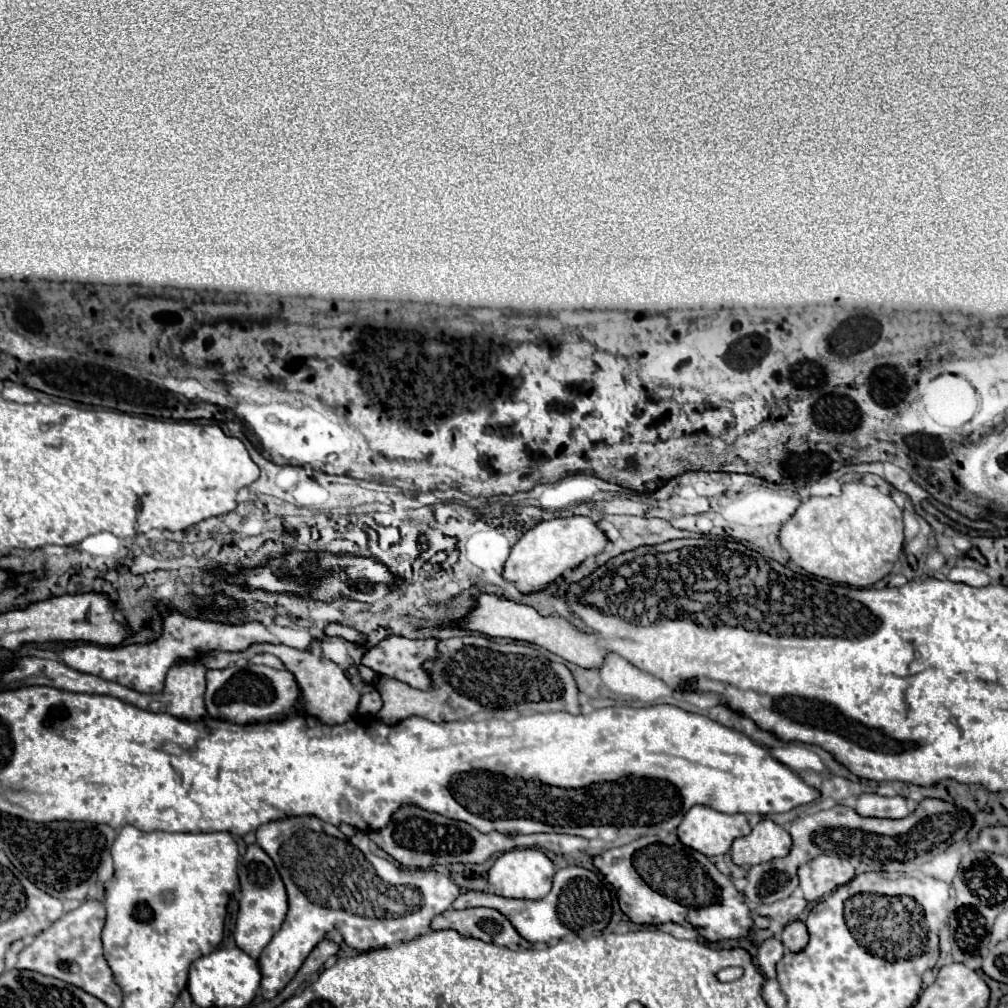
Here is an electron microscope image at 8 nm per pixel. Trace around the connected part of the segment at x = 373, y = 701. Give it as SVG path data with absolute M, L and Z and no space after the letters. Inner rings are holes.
M377 690L365 692L365 694L361 694L361 700L359 700L359 714L377 716L381 706L383 706L383 702L381 702L381 696L379 696Z

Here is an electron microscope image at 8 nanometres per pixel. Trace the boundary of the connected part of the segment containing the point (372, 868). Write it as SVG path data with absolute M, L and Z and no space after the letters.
M295 816L263 824L257 828L257 844L275 862L277 872L281 874L281 880L289 894L287 918L281 930L271 938L271 942L263 948L259 956L261 992L267 1000L275 998L287 986L287 982L297 974L309 952L330 930L339 930L344 942L359 952L393 946L397 942L427 934L431 930L431 920L451 908L453 900L459 896L459 888L449 876L435 870L397 868L379 856L373 856L365 832L357 832L353 838L347 838L337 826L327 824L315 816Z

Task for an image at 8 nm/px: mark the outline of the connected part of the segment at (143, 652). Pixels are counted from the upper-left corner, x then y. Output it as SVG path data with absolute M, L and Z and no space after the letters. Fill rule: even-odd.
M179 612L165 614L163 636L151 644L133 644L133 646L95 646L95 644L75 644L61 652L61 658L67 666L87 672L111 682L119 682L131 690L155 694L163 690L165 674L175 662L189 662L199 660L203 654L219 650L219 652L243 652L251 644L269 642L277 644L277 636L267 632L259 622L245 622L245 624L223 624L211 622L201 618L187 618Z

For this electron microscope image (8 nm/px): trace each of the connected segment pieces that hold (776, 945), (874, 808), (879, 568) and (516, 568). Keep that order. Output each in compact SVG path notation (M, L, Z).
M767 940L761 944L759 954L757 954L757 966L765 978L773 980L777 976L775 964L783 958L783 950L785 950L783 944L777 940Z
M861 794L855 812L865 818L905 818L909 814L905 798L885 798L877 794Z
M847 482L841 490L843 492L839 496L813 496L807 502L803 502L797 508L797 512L783 524L779 540L781 546L789 552L789 558L809 574L829 578L833 582L841 582L853 588L867 588L893 570L903 548L903 516L889 494L865 486L863 482Z
M571 516L571 518L553 518L539 522L535 528L523 534L523 538L513 546L503 576L513 582L521 592L535 592L549 586L559 578L567 568L579 566L585 558L599 554L607 544L605 532L589 516Z

